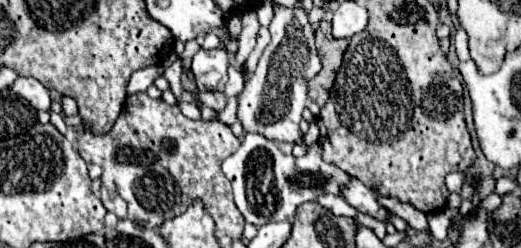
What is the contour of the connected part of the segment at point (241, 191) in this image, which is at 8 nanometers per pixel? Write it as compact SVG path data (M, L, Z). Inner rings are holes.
M247 133L241 147L223 161L223 173L233 185L235 205L247 223L261 227L269 221L285 221L293 217L303 201L313 201L321 191L339 195L341 187L349 183L351 175L321 159L321 145L315 143L303 157L285 155L275 141L259 133Z

